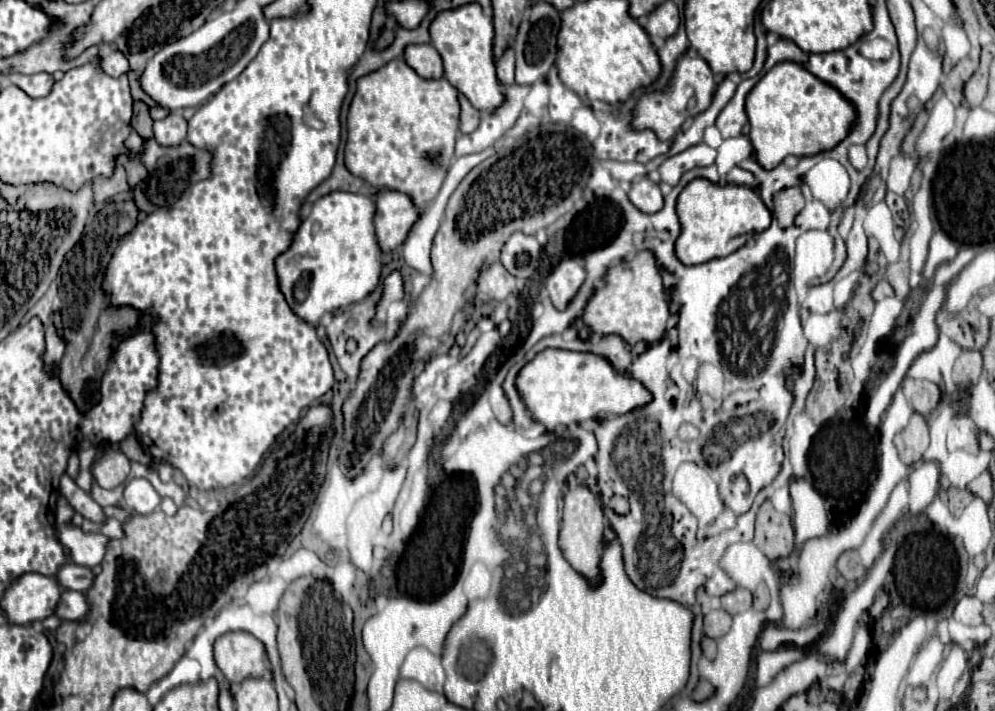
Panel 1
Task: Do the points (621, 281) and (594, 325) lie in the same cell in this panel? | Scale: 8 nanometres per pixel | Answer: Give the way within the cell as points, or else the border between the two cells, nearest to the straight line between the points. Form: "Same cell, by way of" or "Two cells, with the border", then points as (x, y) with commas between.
Same cell, by way of (605, 313)

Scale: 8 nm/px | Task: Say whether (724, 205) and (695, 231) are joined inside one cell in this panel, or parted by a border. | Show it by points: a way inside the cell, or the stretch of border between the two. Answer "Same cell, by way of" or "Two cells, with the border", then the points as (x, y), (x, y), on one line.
Same cell, by way of (705, 231)

